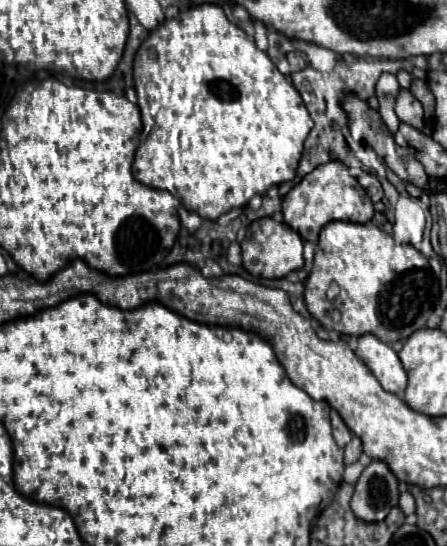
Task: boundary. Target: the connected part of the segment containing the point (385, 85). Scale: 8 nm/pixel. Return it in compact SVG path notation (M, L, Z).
M384 73L376 83L376 97L380 101L378 111L380 111L382 119L384 119L384 123L388 125L390 133L394 133L398 129L398 125L400 125L400 121L398 121L398 117L394 113L394 103L396 103L398 91L400 91L400 87L398 87L398 81L396 81L394 75Z

